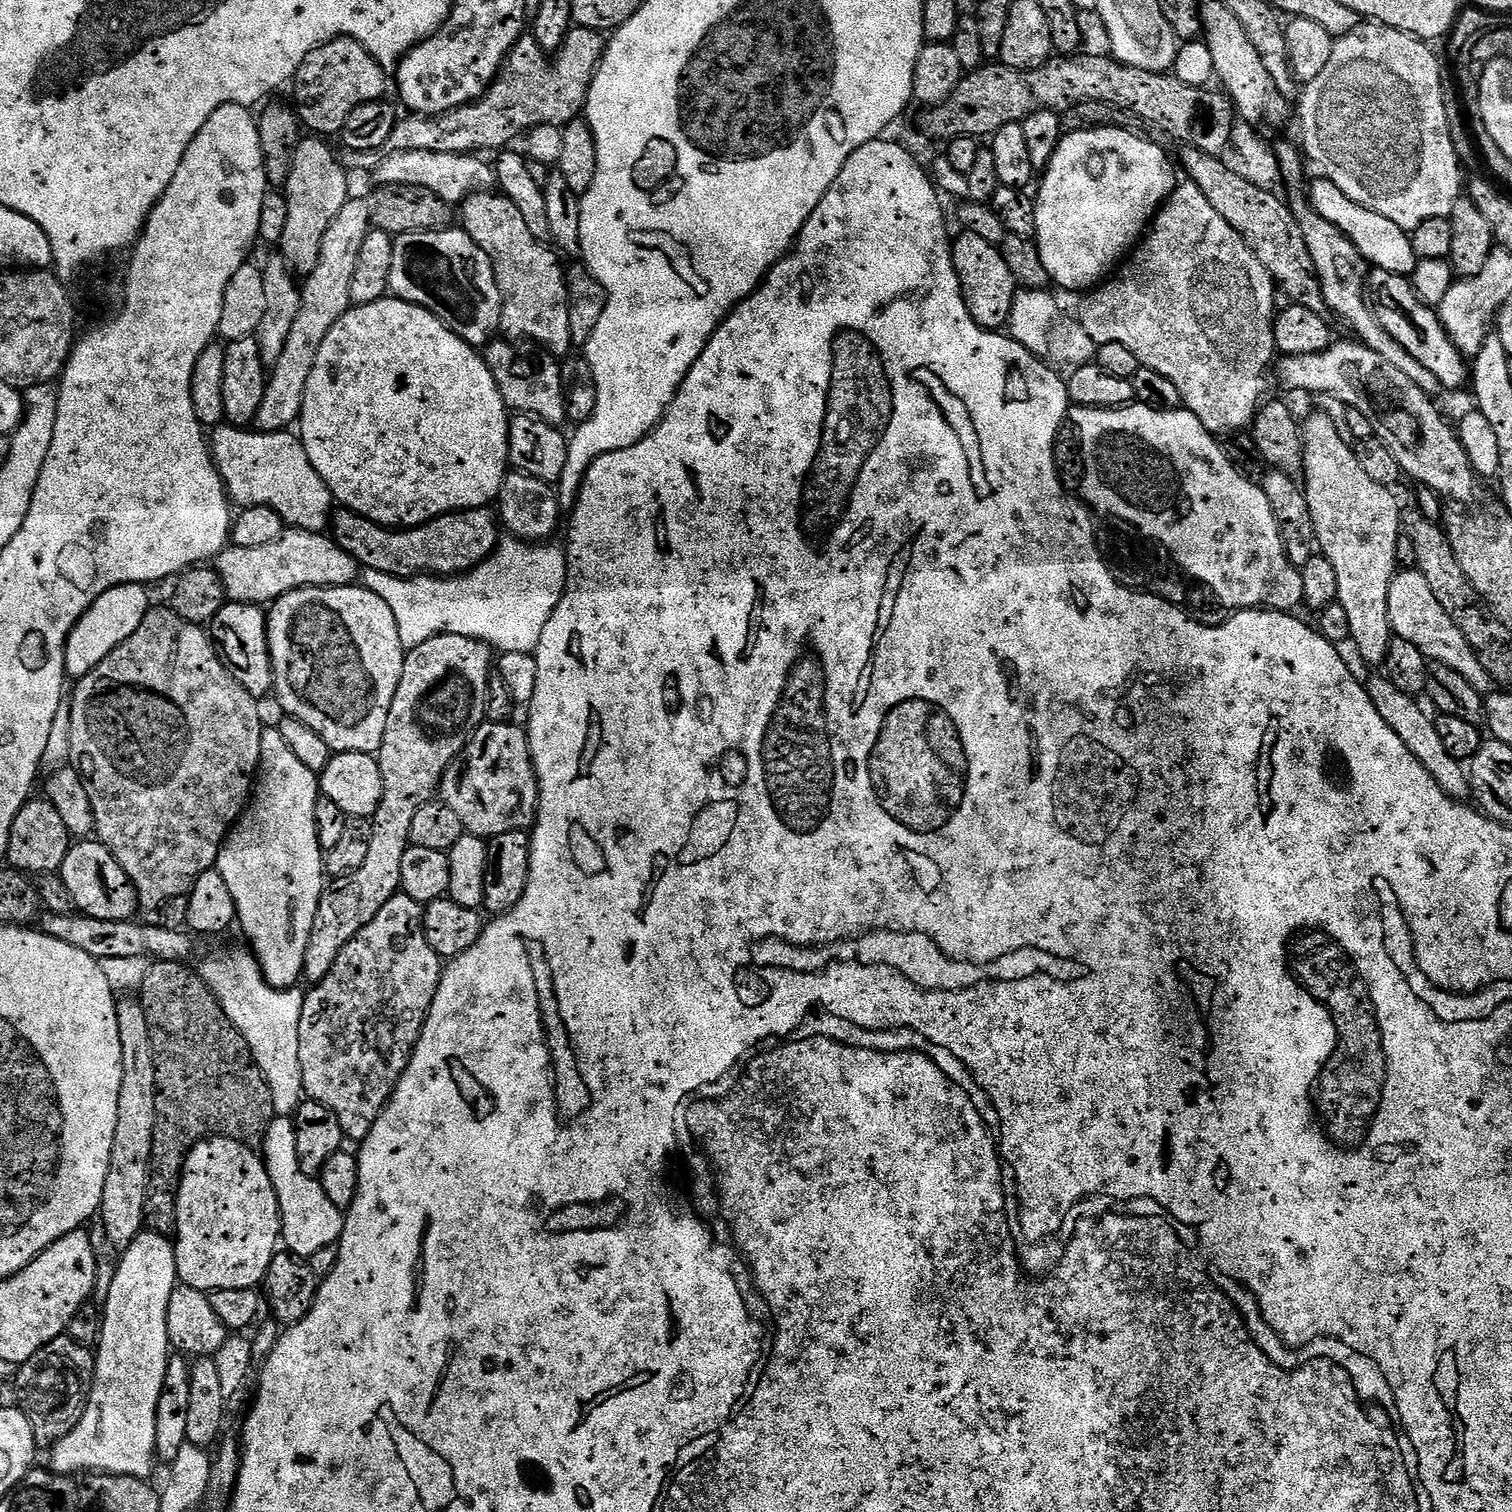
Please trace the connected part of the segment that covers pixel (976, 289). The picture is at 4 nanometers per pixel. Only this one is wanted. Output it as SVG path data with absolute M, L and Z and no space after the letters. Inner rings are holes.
M961 231L959 235L952 240L952 261L960 279L966 306L980 328L1003 329L1010 318L1010 310L1018 291L1016 279L1010 274L1010 266L1006 266L1006 258L1002 258L997 245L978 238L978 234Z

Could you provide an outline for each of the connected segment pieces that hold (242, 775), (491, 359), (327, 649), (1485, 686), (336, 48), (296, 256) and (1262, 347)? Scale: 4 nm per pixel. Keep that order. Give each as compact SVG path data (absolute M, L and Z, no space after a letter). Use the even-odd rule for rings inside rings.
M149 607L146 618L142 618L142 626L122 642L90 674L79 677L75 681L76 693L70 696L70 761L71 767L79 772L84 779L86 794L90 798L90 806L94 810L96 822L95 839L105 844L114 854L118 866L126 870L130 882L136 887L136 899L139 907L152 914L159 913L161 906L175 896L187 896L194 882L202 874L213 871L220 850L228 839L233 824L240 819L248 801L252 799L256 774L260 770L260 755L262 754L262 734L266 727L265 721L260 721L260 708L257 697L252 696L230 674L230 670L221 660L219 651L209 633L201 625L191 624L180 617L171 607Z
M496 338L483 349L482 355L494 374L505 406L513 413L537 416L539 420L557 426L563 425L568 420L562 394L561 361L547 348L531 342Z
M363 586L299 588L273 600L267 617L274 696L280 699L283 711L295 720L306 722L310 730L318 730L333 753L379 753L406 655L394 610L386 606L382 597Z
M1400 570L1390 582L1390 622L1396 636L1406 638L1406 642L1414 642L1418 650L1422 650L1425 658L1434 664L1450 666L1452 670L1458 670L1474 690L1481 694L1488 694L1493 691L1494 681L1492 675L1482 666L1478 654L1466 642L1462 630L1454 626L1450 614L1442 610L1438 598L1434 598L1434 590L1430 590L1426 578L1422 578L1419 570Z
M340 36L326 42L321 48L310 50L294 77L296 100L294 107L300 123L309 133L324 138L335 137L346 126L346 118L366 102L383 100L390 92L390 76L379 62L358 42L349 36Z
M324 138L301 139L294 154L290 178L282 189L286 206L290 210L290 218L286 218L286 230L280 239L278 252L296 274L307 274L314 270L314 266L318 266L318 250L322 250L322 237L326 230L330 230L330 222L338 218L338 210L342 210L342 206L346 206L350 199L347 176L349 173L341 161L341 165L336 161L336 156L328 144L331 143Z
M1180 182L1172 191L1172 195L1164 201L1163 208L1156 213L1150 227L1139 241L1138 247L1119 265L1115 275L1105 279L1099 287L1089 291L1083 297L1085 300L1080 304L1078 323L1084 327L1086 334L1090 334L1090 338L1096 345L1099 346L1106 342L1122 342L1122 346L1127 346L1133 352L1134 358L1138 358L1141 368L1158 370L1158 374L1170 378L1170 382L1174 382L1174 386L1178 386L1181 405L1187 411L1193 412L1198 418L1198 422L1202 422L1202 426L1206 426L1208 432L1213 434L1240 432L1243 428L1244 431L1251 429L1252 422L1256 419L1256 414L1260 411L1261 403L1265 399L1264 391L1268 388L1268 372L1270 376L1274 368L1274 361L1278 356L1276 296L1278 297L1278 289L1272 283L1271 274L1265 270L1262 262L1258 262L1258 258L1254 258L1250 246L1246 246L1246 242L1238 234L1238 230L1234 230L1234 226L1230 226L1230 222L1226 222L1226 218L1222 218L1222 214L1218 214L1218 210L1214 210L1214 206L1210 206L1210 202L1206 202L1206 194L1202 194L1202 190L1198 190L1198 186L1194 186L1190 182Z

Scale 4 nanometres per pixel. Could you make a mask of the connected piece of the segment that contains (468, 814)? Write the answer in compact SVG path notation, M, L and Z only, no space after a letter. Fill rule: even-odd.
M516 722L481 724L479 730L468 739L468 745L460 751L456 761L444 771L438 792L442 797L442 803L450 806L454 814L458 814L465 833L469 836L491 838L531 829L536 823L536 808L540 804L540 787L536 781L536 767L532 764L532 751L527 731L521 725L519 728Z

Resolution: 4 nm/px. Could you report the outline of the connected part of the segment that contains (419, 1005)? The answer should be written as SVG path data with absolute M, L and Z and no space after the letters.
M397 894L390 898L390 902L386 902L386 906L382 906L382 910L378 910L378 914L374 914L374 918L355 938L346 942L346 946L342 950L342 954L338 954L334 966L330 966L330 974L326 974L326 978L322 978L320 984L307 989L304 1005L302 1006L301 1022L298 1025L298 1038L300 1039L298 1055L301 1062L304 1096L310 1100L322 1102L330 1110L334 1110L334 1114L338 1114L338 1122L342 1124L345 1136L356 1138L361 1142L364 1141L366 1135L373 1129L374 1122L382 1114L382 1110L387 1108L390 1098L414 1054L416 1043L422 1034L422 1026L426 1022L428 1011L434 1002L434 994L438 994L441 971L442 961L440 956L434 954L430 942L426 942L424 905L414 902L414 898Z

